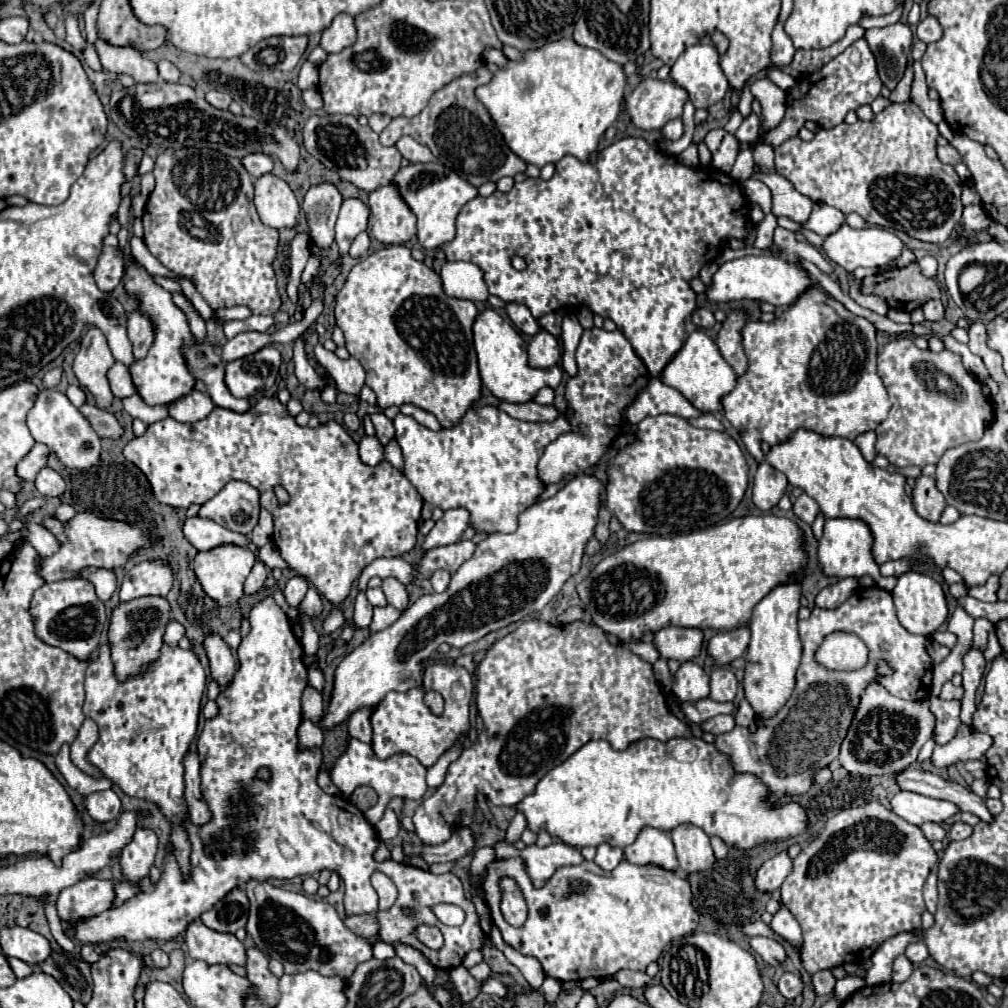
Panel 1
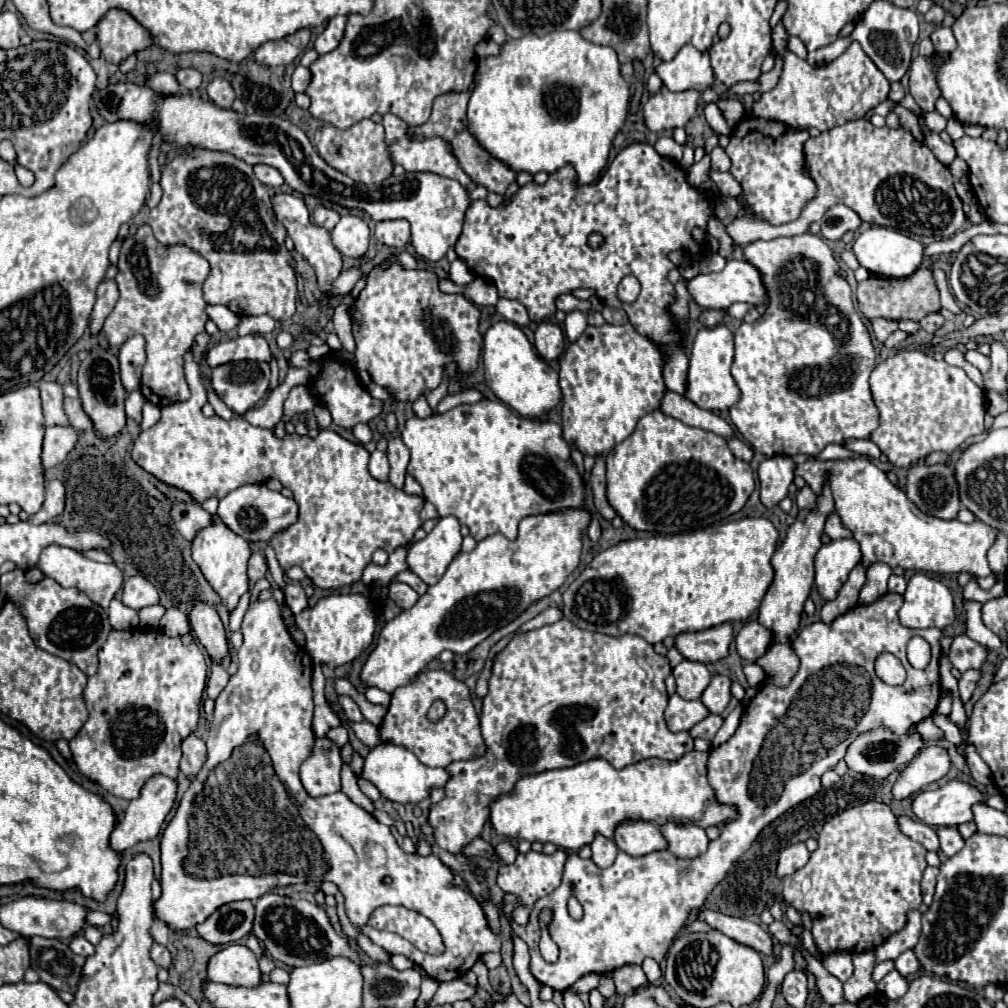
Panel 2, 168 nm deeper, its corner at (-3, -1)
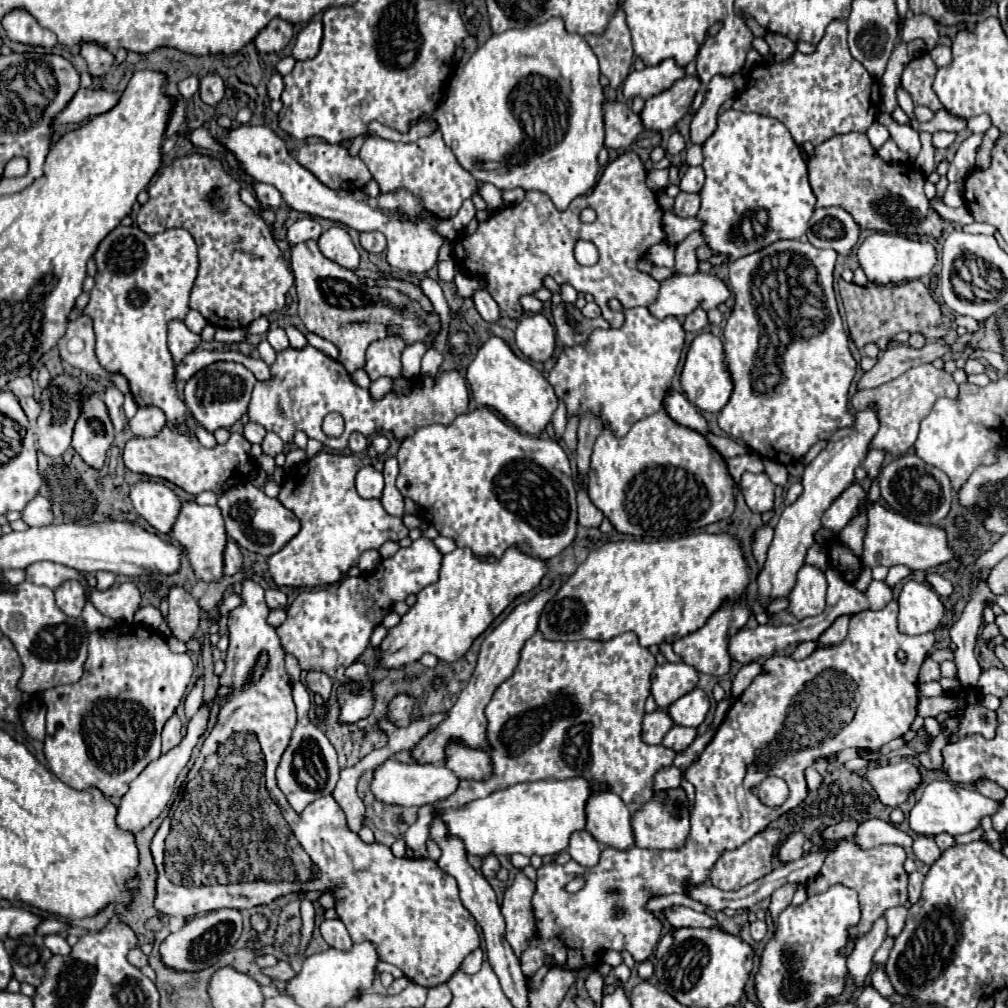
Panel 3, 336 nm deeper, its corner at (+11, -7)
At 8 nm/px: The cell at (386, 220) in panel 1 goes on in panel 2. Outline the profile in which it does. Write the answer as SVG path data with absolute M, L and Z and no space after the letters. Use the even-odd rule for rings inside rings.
M402 220L378 222L374 236L378 242L382 242L394 250L402 250L410 242L410 224L402 222Z

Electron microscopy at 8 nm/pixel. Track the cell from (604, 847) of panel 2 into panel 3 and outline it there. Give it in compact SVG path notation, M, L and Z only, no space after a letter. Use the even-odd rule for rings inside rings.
M580 830L580 832L574 832L574 834L570 836L568 852L570 852L570 856L572 856L578 864L582 864L582 866L586 866L586 868L592 868L592 866L596 866L598 860L600 860L602 846L592 838L590 832Z

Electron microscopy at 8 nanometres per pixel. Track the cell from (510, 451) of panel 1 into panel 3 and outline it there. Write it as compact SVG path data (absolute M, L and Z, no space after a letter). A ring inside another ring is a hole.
M488 408L468 410L450 424L430 424L404 438L396 460L400 474L398 490L412 498L422 518L442 536L452 538L458 546L468 546L476 556L500 558L506 548L520 546L526 554L550 560L558 556L576 538L576 496L574 480L566 452L552 438L522 434L512 424L500 420Z

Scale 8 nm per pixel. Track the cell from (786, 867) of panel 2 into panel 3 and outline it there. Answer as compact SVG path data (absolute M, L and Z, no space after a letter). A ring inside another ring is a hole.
M802 832L792 834L792 836L786 840L786 844L780 846L780 850L778 850L778 860L780 860L782 864L800 860L800 858L804 856L804 850L802 850L802 844L804 844L804 842L806 842L806 838L804 838Z

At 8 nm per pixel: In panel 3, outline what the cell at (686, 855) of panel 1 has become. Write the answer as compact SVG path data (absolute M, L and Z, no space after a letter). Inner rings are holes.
M676 788L676 790L654 794L650 802L646 802L642 808L634 812L632 828L634 828L636 846L640 848L652 848L652 850L682 848L690 832L690 812L688 812L688 800L684 790Z

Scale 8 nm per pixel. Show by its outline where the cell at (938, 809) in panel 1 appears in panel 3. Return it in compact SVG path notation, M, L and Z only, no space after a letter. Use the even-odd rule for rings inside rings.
M932 782L926 786L916 806L910 810L908 822L910 822L910 828L922 836L936 836L942 832L958 836L958 834L974 830L980 824L982 816L992 816L996 814L998 808L1000 808L1000 802L982 796L980 792L972 788L964 788L954 782Z

